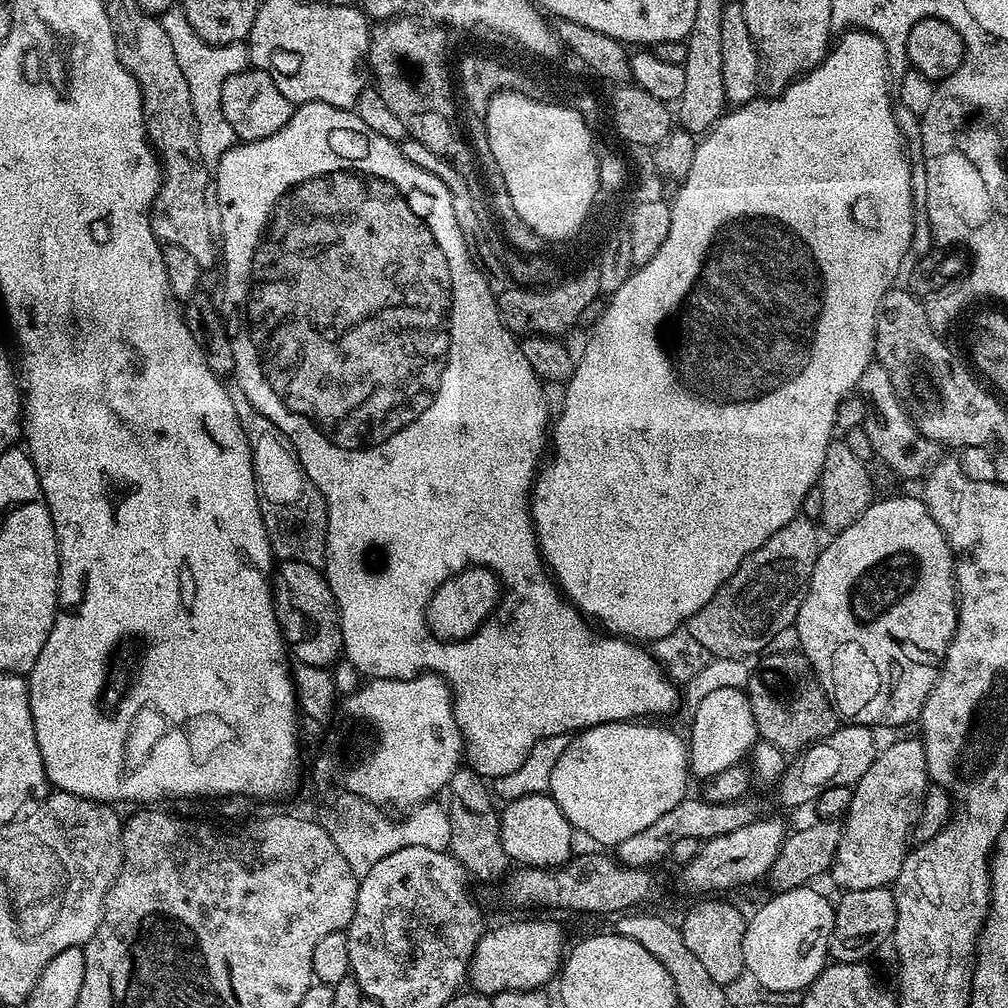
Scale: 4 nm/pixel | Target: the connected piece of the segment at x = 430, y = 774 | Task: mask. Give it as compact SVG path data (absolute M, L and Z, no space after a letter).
M421 674L412 676L408 680L373 680L361 683L355 691L350 691L343 697L342 708L344 704L344 717L340 720L340 732L338 738L343 744L348 744L348 769L344 769L341 775L347 773L348 779L343 781L343 787L349 793L357 796L364 792L361 800L366 800L371 804L377 805L380 802L391 802L391 804L402 804L407 810L416 807L417 804L423 804L425 801L431 801L436 795L435 792L443 793L448 787L450 778L461 767L462 753L464 751L464 737L460 734L460 728L456 720L452 717L452 689L447 680L442 676L435 674Z

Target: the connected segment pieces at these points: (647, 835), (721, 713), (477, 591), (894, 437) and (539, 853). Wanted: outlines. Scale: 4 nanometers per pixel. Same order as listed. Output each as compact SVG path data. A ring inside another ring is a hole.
M686 798L682 802L678 802L678 806L674 806L674 810L666 810L666 814L662 814L662 818L658 818L658 822L653 822L650 826L646 826L646 830L638 830L638 834L630 834L630 838L626 838L621 844L615 845L615 859L631 868L651 869L653 867L652 864L658 863L675 844L680 844L683 840L703 842L710 838L718 838L722 834L730 834L730 830L742 830L742 826L751 824L758 816L755 806L750 804L748 802L749 799L746 798L735 800L729 804L710 804L703 798L692 799Z
M731 688L730 690L713 690L711 694L706 694L706 698L702 698L702 702L695 705L692 716L692 737L687 737L686 743L688 746L688 754L690 757L690 772L693 777L700 776L699 778L707 778L714 774L722 774L722 770L727 768L737 767L741 763L740 759L749 755L750 749L757 743L758 733L756 730L756 723L754 722L754 714L750 710L750 702L748 701L748 693L744 688Z
M479 566L466 568L447 579L432 595L425 612L428 628L436 639L445 642L467 639L492 615L501 595L502 586L495 572Z
M879 363L869 364L860 379L858 392L859 395L864 395L865 402L877 412L872 425L868 424L866 428L877 457L884 459L885 464L902 479L919 481L938 459L936 441L926 438L918 430L909 409L894 390L890 374L886 374L886 370Z
M551 795L517 796L503 806L504 812L499 813L500 841L509 861L529 868L558 868L572 859L574 829L566 814L562 814L562 810L552 801Z

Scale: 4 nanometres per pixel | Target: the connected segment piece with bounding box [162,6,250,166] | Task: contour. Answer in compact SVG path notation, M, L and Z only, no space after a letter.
M176 6L163 13L162 23L166 34L170 34L170 46L174 46L174 58L178 58L178 66L182 66L182 74L186 74L186 82L190 86L190 98L196 115L196 141L200 151L200 159L209 166L220 163L222 154L237 143L234 126L226 122L222 112L220 99L222 86L231 76L245 71L249 67L248 49L239 44L207 44L190 26L186 14Z

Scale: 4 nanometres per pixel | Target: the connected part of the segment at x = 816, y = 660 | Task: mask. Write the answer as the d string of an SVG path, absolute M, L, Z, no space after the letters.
M919 495L916 496L892 496L889 500L880 500L877 499L875 502L870 503L867 510L862 514L860 518L852 525L846 527L841 532L835 533L831 537L829 544L828 541L821 547L820 557L816 560L816 565L814 566L814 574L810 578L810 582L808 583L808 592L804 596L804 601L802 602L802 606L798 610L798 614L796 615L796 623L794 625L794 633L796 632L796 636L800 639L800 644L798 644L799 651L803 652L804 657L808 659L808 665L812 668L812 672L818 678L818 682L822 686L822 690L827 694L829 700L832 701L833 708L836 709L837 713L845 721L854 723L854 724L862 724L865 726L877 726L876 724L881 724L884 728L896 728L899 724L908 724L917 719L919 717L920 711L922 710L922 706L926 702L926 698L930 694L930 690L934 685L936 685L936 680L940 676L940 669L944 663L944 655L948 652L948 647L950 646L950 642L954 638L954 634L956 633L956 617L958 615L958 589L956 587L956 578L954 575L954 553L952 551L952 545L948 543L948 539L946 538L946 534L942 534L942 530L938 526L938 522L934 522L934 518L930 514L930 510L924 504L923 499Z

